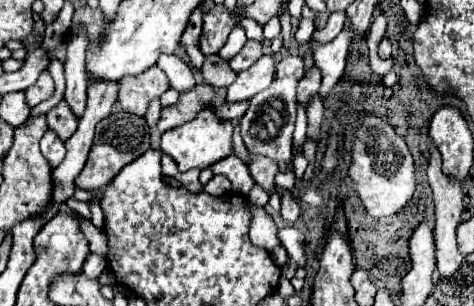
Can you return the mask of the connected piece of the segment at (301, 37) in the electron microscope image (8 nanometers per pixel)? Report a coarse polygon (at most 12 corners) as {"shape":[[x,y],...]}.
{"shape":[[302,18],[298,32],[298,44],[312,38],[314,22],[310,18]]}

